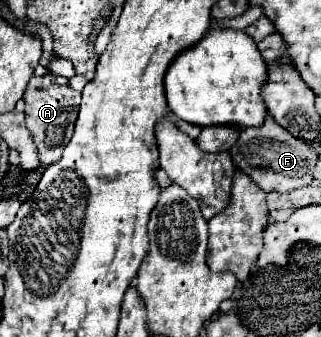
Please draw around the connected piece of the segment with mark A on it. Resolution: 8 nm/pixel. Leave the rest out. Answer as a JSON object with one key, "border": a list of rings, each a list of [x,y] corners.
{"border":[[[45,73],[41,77],[33,77],[27,85],[27,91],[23,95],[25,101],[25,121],[27,129],[33,133],[35,145],[39,149],[39,161],[43,167],[53,165],[61,159],[63,147],[71,141],[73,125],[77,121],[77,109],[81,103],[81,93],[71,89],[65,77]]]}

